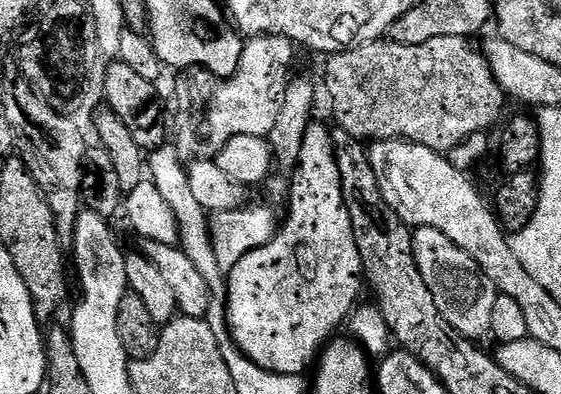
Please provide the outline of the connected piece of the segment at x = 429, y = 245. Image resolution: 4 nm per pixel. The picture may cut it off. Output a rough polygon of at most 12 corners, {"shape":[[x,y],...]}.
{"shape":[[413,229],[414,261],[448,326],[489,337],[500,293],[440,230]]}

